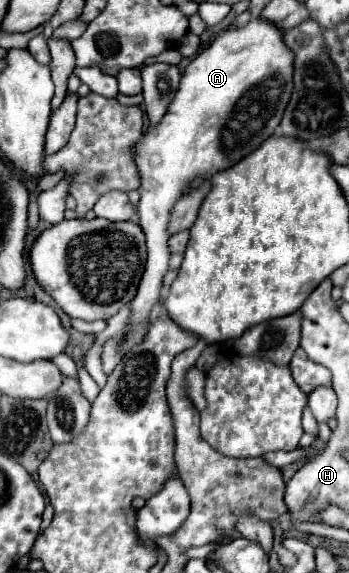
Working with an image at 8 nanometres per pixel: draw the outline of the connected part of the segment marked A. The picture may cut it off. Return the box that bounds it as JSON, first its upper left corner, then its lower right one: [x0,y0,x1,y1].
[126,18,294,352]

